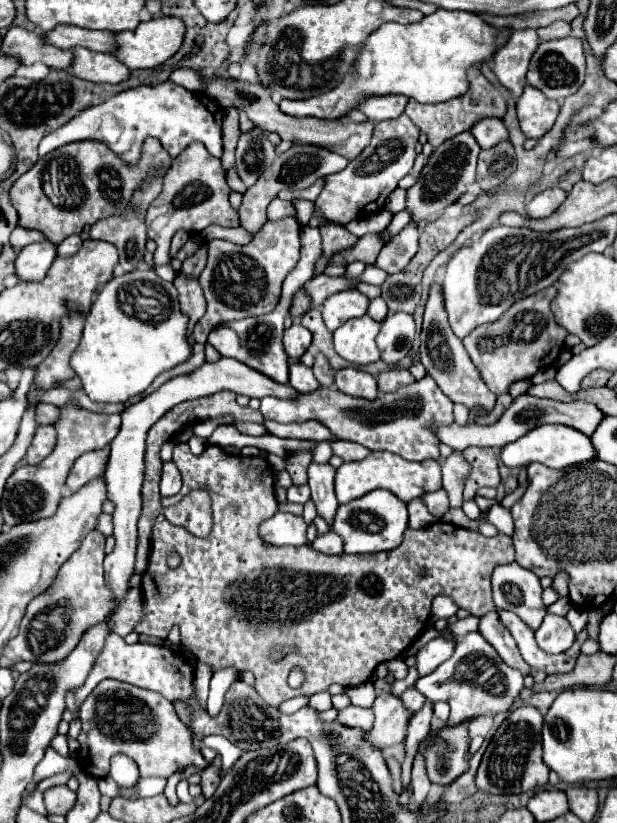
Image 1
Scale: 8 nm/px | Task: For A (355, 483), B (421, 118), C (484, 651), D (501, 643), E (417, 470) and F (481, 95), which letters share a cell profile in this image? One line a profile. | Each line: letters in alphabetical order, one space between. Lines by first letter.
A E
B F
C
D

